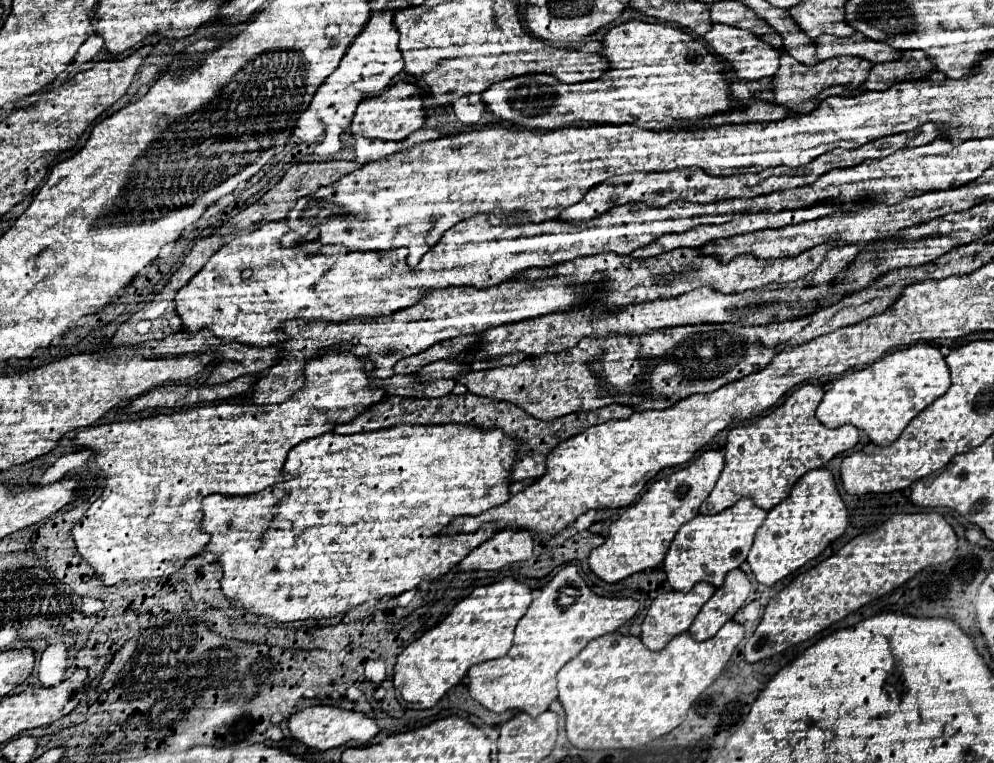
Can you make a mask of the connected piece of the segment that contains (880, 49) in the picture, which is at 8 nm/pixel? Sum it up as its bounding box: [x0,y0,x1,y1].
[817,40,901,64]

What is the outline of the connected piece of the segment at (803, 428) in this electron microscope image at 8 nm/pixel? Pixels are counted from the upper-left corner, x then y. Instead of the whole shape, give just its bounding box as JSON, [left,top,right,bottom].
[701,384,859,514]

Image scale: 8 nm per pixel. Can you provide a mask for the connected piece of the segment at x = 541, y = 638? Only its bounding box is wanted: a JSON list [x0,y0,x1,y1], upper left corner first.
[469,566,639,716]

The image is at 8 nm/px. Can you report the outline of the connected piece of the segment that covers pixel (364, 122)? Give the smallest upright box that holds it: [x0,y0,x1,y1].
[351,82,425,142]

